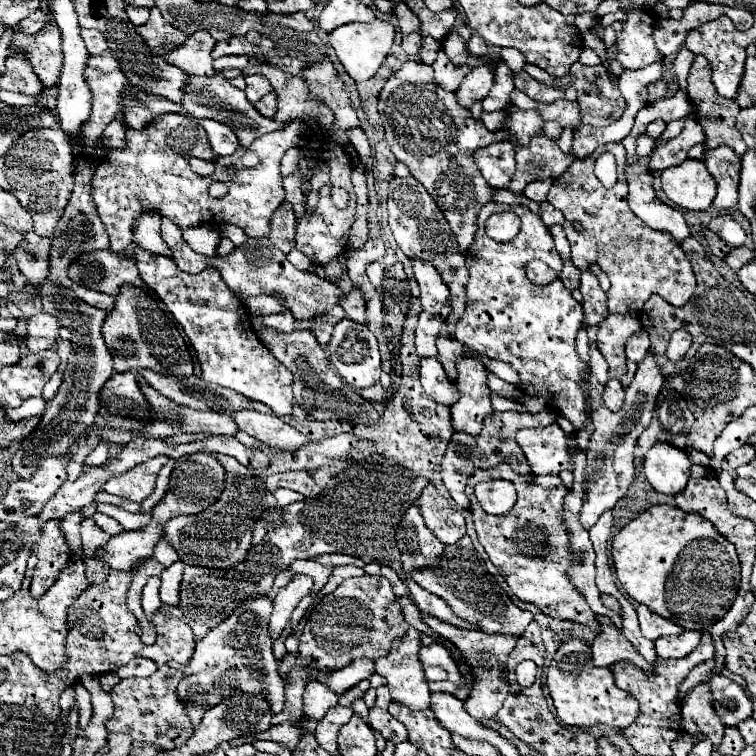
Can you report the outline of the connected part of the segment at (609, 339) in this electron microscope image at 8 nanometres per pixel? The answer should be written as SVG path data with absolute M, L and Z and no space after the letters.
M610 314L600 324L596 346L608 362L608 378L620 378L626 372L624 342L636 330L640 330L640 320L632 314Z

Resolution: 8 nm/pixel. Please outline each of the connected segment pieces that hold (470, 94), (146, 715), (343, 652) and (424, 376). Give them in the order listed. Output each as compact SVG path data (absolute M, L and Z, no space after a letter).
M480 64L476 66L466 78L464 82L458 86L456 90L456 100L462 108L470 110L472 104L476 100L482 100L486 98L488 90L492 88L492 82L494 82L494 72L490 68L490 64Z
M160 666L148 678L132 676L132 678L120 680L110 692L114 700L114 714L106 722L106 730L130 734L134 740L148 742L158 750L174 750L184 746L186 740L192 738L194 728L176 694L176 686L180 680L182 680L182 672L170 666Z
M384 576L348 578L332 594L324 596L316 606L312 606L298 638L300 650L296 654L284 654L284 658L278 662L278 674L286 684L292 668L306 668L308 680L322 682L314 676L314 670L328 674L348 666L356 658L378 660L388 656L392 640L402 638L406 630L408 622L404 622L398 598L392 594L390 582Z
M420 358L420 382L428 396L438 404L452 406L452 400L458 398L454 384L448 380L438 358Z

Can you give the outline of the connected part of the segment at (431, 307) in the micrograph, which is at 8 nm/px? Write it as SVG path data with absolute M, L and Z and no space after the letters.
M410 258L414 278L420 286L420 304L422 310L428 310L432 314L438 314L444 304L450 302L450 290L442 282L440 274L430 262L424 262L420 258Z

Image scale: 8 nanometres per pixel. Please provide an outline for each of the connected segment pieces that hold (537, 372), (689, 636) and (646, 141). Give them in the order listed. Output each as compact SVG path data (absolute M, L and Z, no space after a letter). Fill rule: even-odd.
M522 204L484 206L478 214L476 242L466 254L466 268L470 272L466 294L470 304L456 326L456 340L482 356L512 364L520 374L522 392L544 398L552 412L562 414L580 430L588 418L584 414L588 392L580 386L584 362L576 354L576 337L584 312L580 302L572 298L572 292L566 290L560 280L548 286L532 284L524 274L524 266L530 260L544 260L556 272L562 268L562 258L556 254L554 240L540 216ZM498 210L510 210L518 214L522 222L520 234L510 242L496 242L484 230L486 220L498 214ZM550 352L552 358L546 358Z
M696 630L680 632L678 636L664 636L656 640L656 654L660 658L684 658L698 646L700 636L702 634L696 634Z
M642 134L642 136L638 136L638 146L636 146L636 154L642 158L642 156L648 156L650 152L652 152L652 148L654 148L654 140L650 138L650 136L646 136L646 134Z

